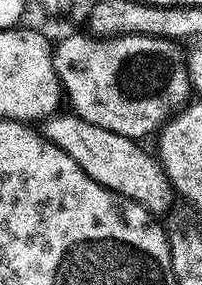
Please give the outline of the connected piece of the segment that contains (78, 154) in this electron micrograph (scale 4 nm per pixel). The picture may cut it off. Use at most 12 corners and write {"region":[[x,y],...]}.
{"region":[[41,121],[100,186],[161,214],[176,193],[137,139]]}

